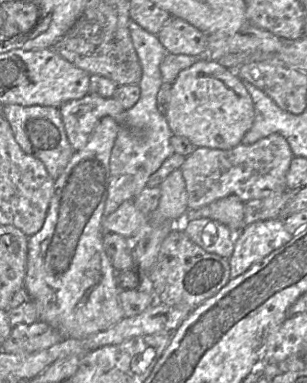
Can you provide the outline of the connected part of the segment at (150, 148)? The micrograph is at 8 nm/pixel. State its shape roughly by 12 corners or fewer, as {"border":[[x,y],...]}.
{"border":[[131,18],[142,67],[109,160],[104,217],[147,186],[173,154],[157,108],[167,52]]}

